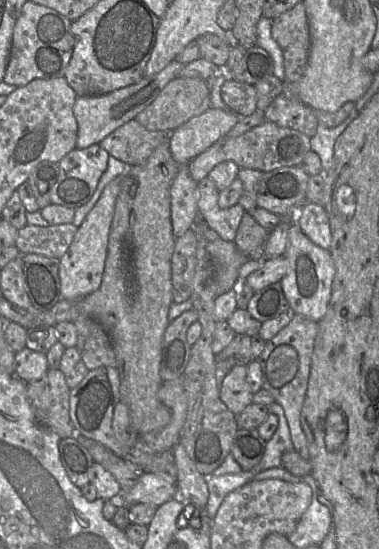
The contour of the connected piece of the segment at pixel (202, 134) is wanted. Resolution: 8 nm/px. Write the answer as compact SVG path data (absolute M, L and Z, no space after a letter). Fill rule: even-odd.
M210 107L169 135L174 160L181 166L226 138L240 116L233 111Z

